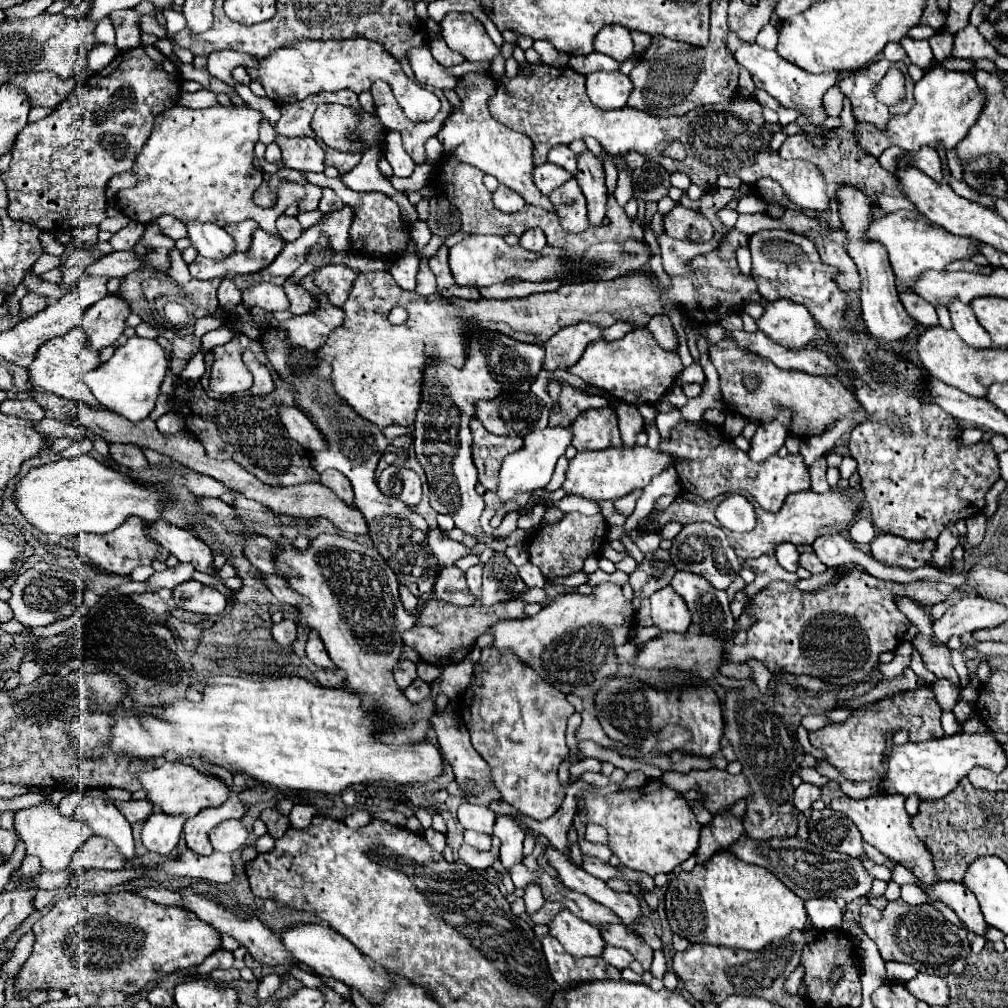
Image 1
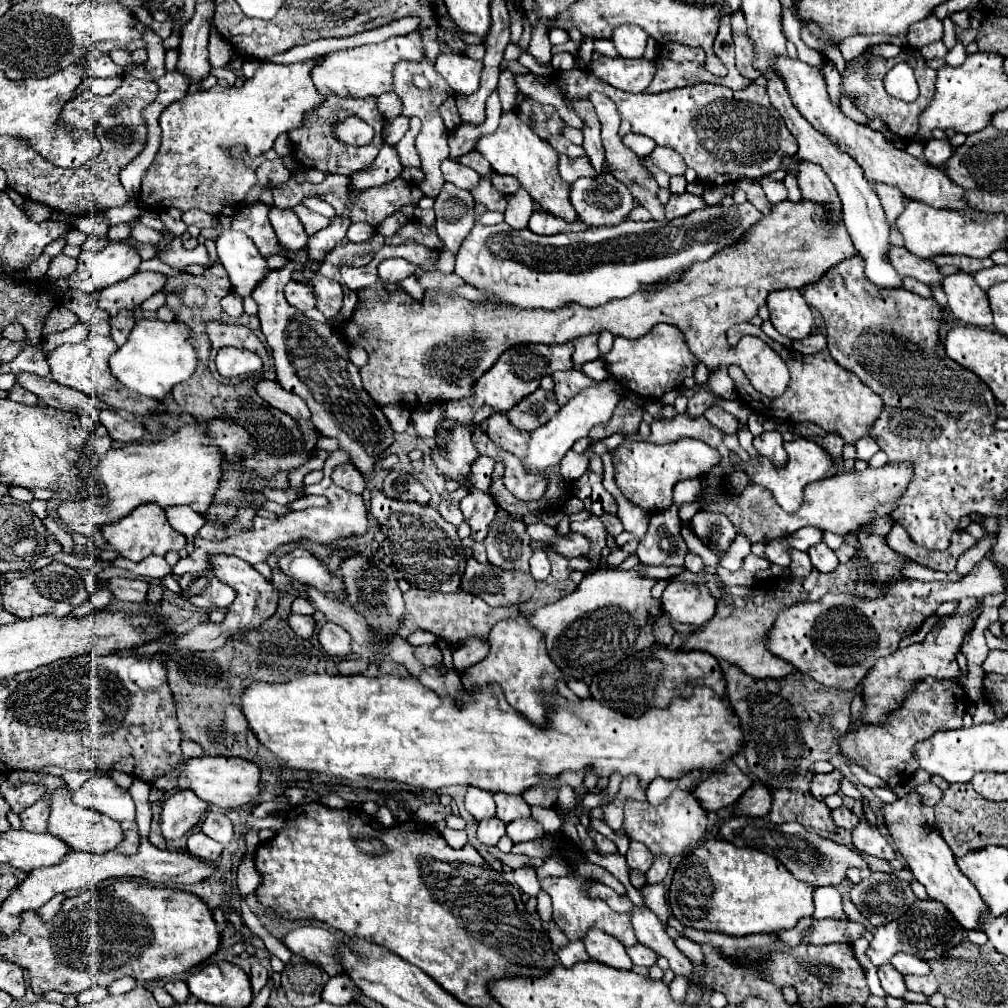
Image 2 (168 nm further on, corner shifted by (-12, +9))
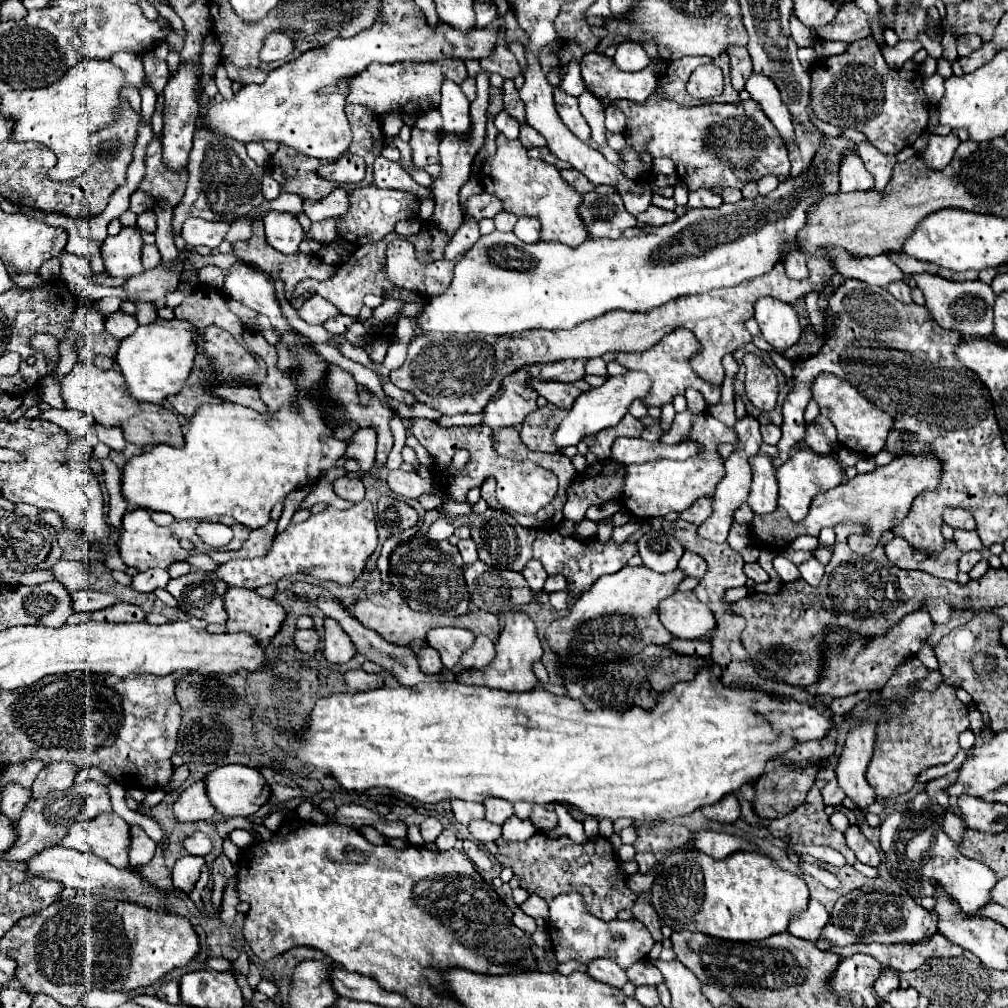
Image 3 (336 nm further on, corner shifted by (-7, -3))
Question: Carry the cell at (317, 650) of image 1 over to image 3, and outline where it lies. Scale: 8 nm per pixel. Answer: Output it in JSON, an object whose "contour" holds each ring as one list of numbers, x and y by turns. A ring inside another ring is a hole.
{"contour":[[325,618,323,654,331,664,345,664,355,656,355,646,351,638,343,632,339,622,333,618]]}

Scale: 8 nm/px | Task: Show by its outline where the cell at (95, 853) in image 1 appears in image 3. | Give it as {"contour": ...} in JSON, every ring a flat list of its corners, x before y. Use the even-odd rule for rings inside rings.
{"contour":[[131,826,131,848,129,848,129,862,133,868,147,864,153,858,155,842,143,832,139,826]]}

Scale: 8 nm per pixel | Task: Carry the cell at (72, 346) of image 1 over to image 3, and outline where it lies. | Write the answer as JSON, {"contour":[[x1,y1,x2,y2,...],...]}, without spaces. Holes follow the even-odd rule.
{"contour":[[77,362,75,368,61,378,61,396,67,408,75,408,83,414,91,414,101,426,119,426,123,428,125,440,141,446,155,444,173,444,183,446,183,432,177,420,177,414,165,406,157,406,151,402,133,400,127,394,123,376,117,370,101,370,95,364]]}

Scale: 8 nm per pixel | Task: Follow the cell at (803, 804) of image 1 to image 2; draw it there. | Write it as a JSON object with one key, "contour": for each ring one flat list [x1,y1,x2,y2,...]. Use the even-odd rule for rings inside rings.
{"contour":[[834,770,830,774,816,774,812,784,810,784,810,792,814,798,824,800,830,794,836,794,840,790,840,782,842,782,844,774,840,770]]}

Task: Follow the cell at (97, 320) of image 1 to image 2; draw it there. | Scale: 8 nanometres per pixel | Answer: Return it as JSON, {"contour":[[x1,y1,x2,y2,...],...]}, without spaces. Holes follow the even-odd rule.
{"contour":[[136,272,134,276,104,288,98,294,98,304,100,304,100,308,108,310,110,314,116,314,122,308,134,310,146,298,150,298,152,294,162,290,164,284,166,284,166,276,164,274,158,274,158,272]]}

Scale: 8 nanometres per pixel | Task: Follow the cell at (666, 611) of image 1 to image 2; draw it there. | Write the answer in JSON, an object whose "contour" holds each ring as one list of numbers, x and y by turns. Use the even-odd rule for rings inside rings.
{"contour":[[676,580,666,586,662,594,662,608,676,622,702,626,714,616,716,598,704,584]]}

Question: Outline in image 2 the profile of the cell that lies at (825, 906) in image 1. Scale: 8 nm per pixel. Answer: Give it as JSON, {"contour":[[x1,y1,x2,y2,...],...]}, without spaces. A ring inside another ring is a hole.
{"contour":[[820,886,814,890,814,904,816,910,812,914,814,920,822,918,842,918,842,896,834,886]]}

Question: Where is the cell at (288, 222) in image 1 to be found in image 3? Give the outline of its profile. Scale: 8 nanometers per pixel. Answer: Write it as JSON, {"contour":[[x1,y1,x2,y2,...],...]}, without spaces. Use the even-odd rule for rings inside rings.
{"contour":[[329,218,323,222,313,222,309,232,305,232,307,240,315,240,315,242,335,242,337,240,337,230,335,230,335,222,337,218]]}

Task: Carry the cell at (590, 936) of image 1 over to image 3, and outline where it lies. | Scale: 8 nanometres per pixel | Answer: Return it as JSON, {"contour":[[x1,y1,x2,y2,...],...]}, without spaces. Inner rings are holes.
{"contour":[[599,958,599,960,593,960,589,966,587,966,587,974,599,982,605,982,609,986,615,986,615,988,621,988,625,982,627,982,627,974,621,966,617,966,613,960,609,958]]}

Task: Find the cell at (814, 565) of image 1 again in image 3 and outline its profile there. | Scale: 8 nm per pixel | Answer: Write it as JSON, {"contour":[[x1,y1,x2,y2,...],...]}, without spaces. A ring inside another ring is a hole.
{"contour":[[811,558,811,560,803,562,803,564,799,564,799,572,801,572,801,578,805,582,809,582,811,586,817,586,821,582,821,578,823,578,823,564,819,560]]}

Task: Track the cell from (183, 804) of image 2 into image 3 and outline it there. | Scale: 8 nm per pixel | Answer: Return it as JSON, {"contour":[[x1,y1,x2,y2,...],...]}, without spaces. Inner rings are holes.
{"contour":[[195,782,193,786,185,788,173,804,173,814,177,824,193,824,199,820,211,820,215,816,213,804,205,794,205,784]]}

